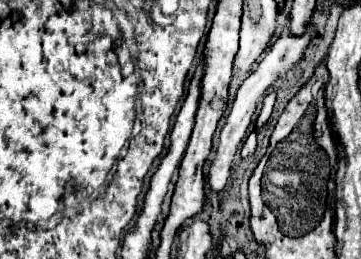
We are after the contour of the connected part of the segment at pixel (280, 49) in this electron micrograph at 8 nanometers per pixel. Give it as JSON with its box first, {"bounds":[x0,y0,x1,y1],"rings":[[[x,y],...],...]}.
{"bounds":[208,24,314,192],"rings":[[[308,24],[308,36],[300,36],[300,40],[296,40],[294,36],[288,36],[288,28],[282,32],[282,36],[278,38],[278,42],[272,46],[272,50],[266,54],[266,58],[258,64],[256,72],[252,72],[244,82],[242,86],[238,88],[238,94],[236,94],[236,100],[232,104],[232,110],[226,118],[226,124],[224,128],[220,130],[220,136],[218,136],[218,148],[216,148],[216,156],[214,160],[210,162],[210,168],[208,168],[208,188],[218,192],[226,186],[226,180],[228,180],[228,174],[230,174],[230,166],[232,166],[232,160],[234,160],[234,154],[238,150],[238,146],[242,144],[246,132],[248,132],[248,126],[252,122],[252,116],[254,116],[254,110],[262,104],[262,98],[266,94],[266,90],[274,84],[274,80],[278,80],[282,74],[286,74],[302,56],[304,56],[304,50],[306,46],[310,44],[314,36],[314,26]]]}

